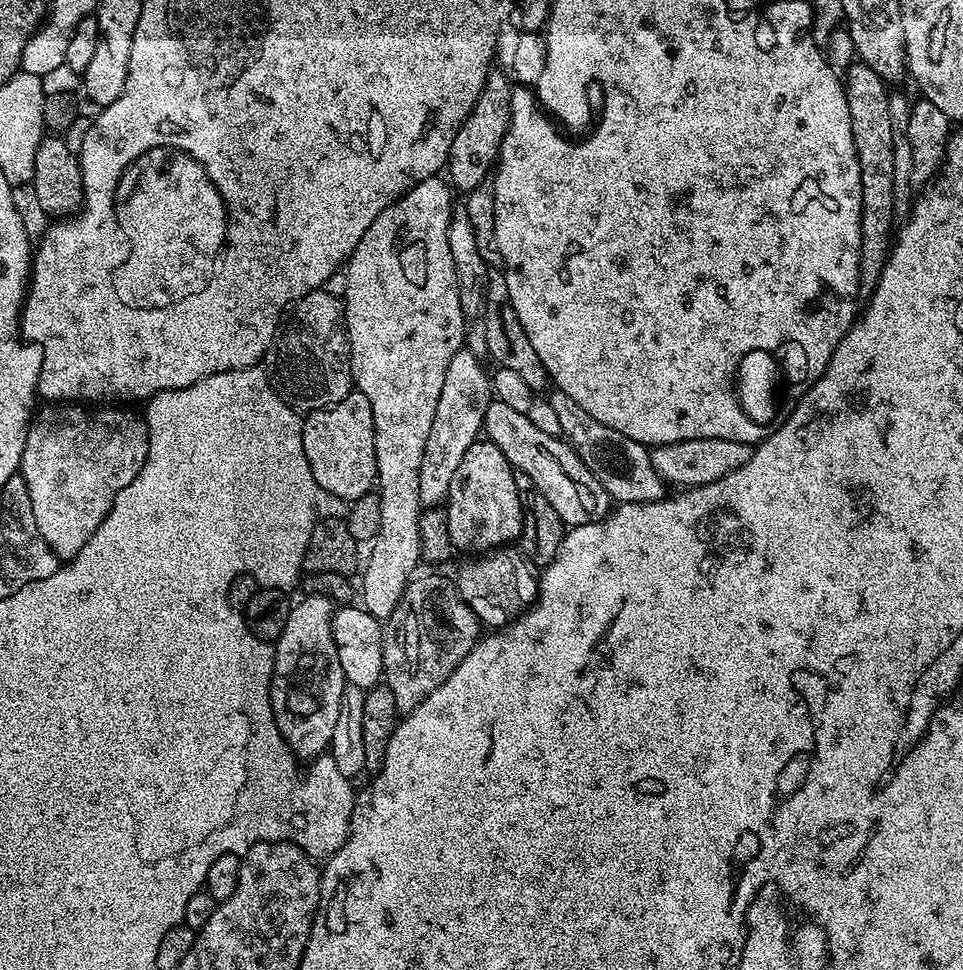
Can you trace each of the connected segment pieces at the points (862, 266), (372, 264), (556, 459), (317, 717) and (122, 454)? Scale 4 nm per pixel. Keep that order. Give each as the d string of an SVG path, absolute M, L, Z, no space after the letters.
M853 62L843 73L842 90L850 108L858 186L862 190L862 206L858 213L858 288L861 293L870 294L878 286L880 271L892 251L894 225L898 220L894 210L894 130L890 126L890 88L881 76L870 70L870 66Z
M439 175L418 182L418 186L410 189L405 196L397 198L390 206L386 206L386 210L382 210L382 214L378 214L378 218L374 218L374 222L370 222L366 234L362 234L358 246L346 261L348 285L342 297L342 303L344 306L344 326L348 329L348 353L352 359L352 383L355 391L361 392L368 399L370 410L374 414L376 479L378 481L378 495L381 499L380 505L382 506L382 526L378 526L378 534L372 546L374 547L372 557L368 560L368 585L364 588L364 600L362 600L364 609L371 616L377 618L392 612L394 606L398 606L398 602L404 593L404 587L407 586L409 580L413 579L414 573L417 571L417 569L415 570L416 563L421 563L422 560L420 555L420 527L418 526L418 518L422 511L418 470L430 434L430 426L434 426L434 410L438 410L438 394L442 394L442 381L446 379L446 366L450 366L450 358L461 352L466 344L466 321L462 314L462 306L458 302L458 278L454 270L454 258L450 254L450 242L448 241L448 227L454 211L452 196L454 197L454 192L449 181Z
M493 399L484 415L482 432L494 446L498 446L498 450L502 450L502 454L506 454L515 471L525 472L534 478L534 486L546 494L546 502L558 510L558 518L562 518L564 525L589 524L608 515L610 497L602 482L598 482L582 458L578 458L576 451L559 435L551 436L538 430L527 412L519 412L506 406L506 402Z
M305 595L303 599L289 607L286 626L274 642L276 657L272 667L272 684L268 688L268 693L276 725L288 744L289 753L301 761L308 762L329 751L334 738L334 726L338 722L338 710L342 706L342 698L346 691L346 681L336 643L332 637L333 601L324 596Z
M52 402L41 407L28 425L26 446L18 475L26 482L30 492L30 506L34 506L34 522L50 550L67 562L77 556L90 542L94 530L106 518L114 498L122 486L135 481L138 470L148 453L148 426L124 406L85 406L80 402Z

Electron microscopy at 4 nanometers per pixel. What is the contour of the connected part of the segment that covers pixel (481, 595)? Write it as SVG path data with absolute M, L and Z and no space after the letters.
M505 546L479 558L465 560L468 561L454 575L454 583L458 594L470 606L481 625L499 630L535 604L536 595L540 593L538 568L519 547Z

